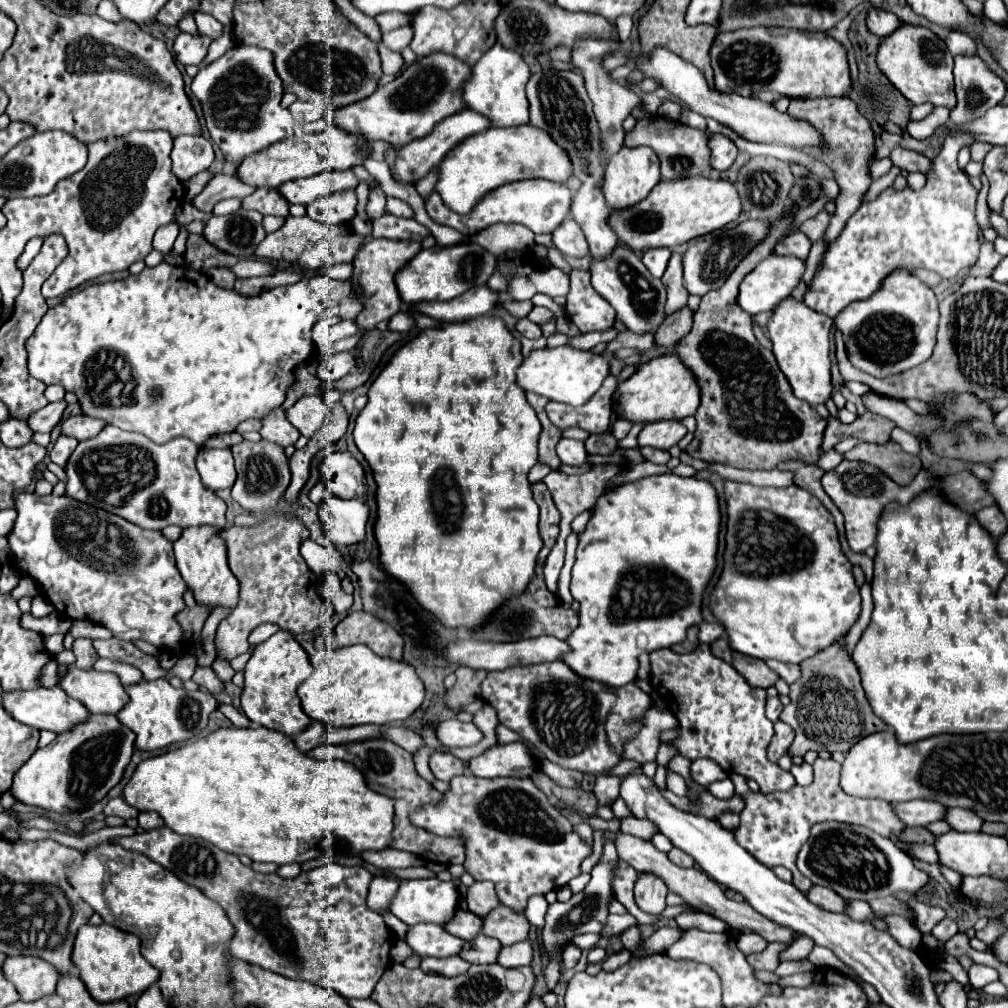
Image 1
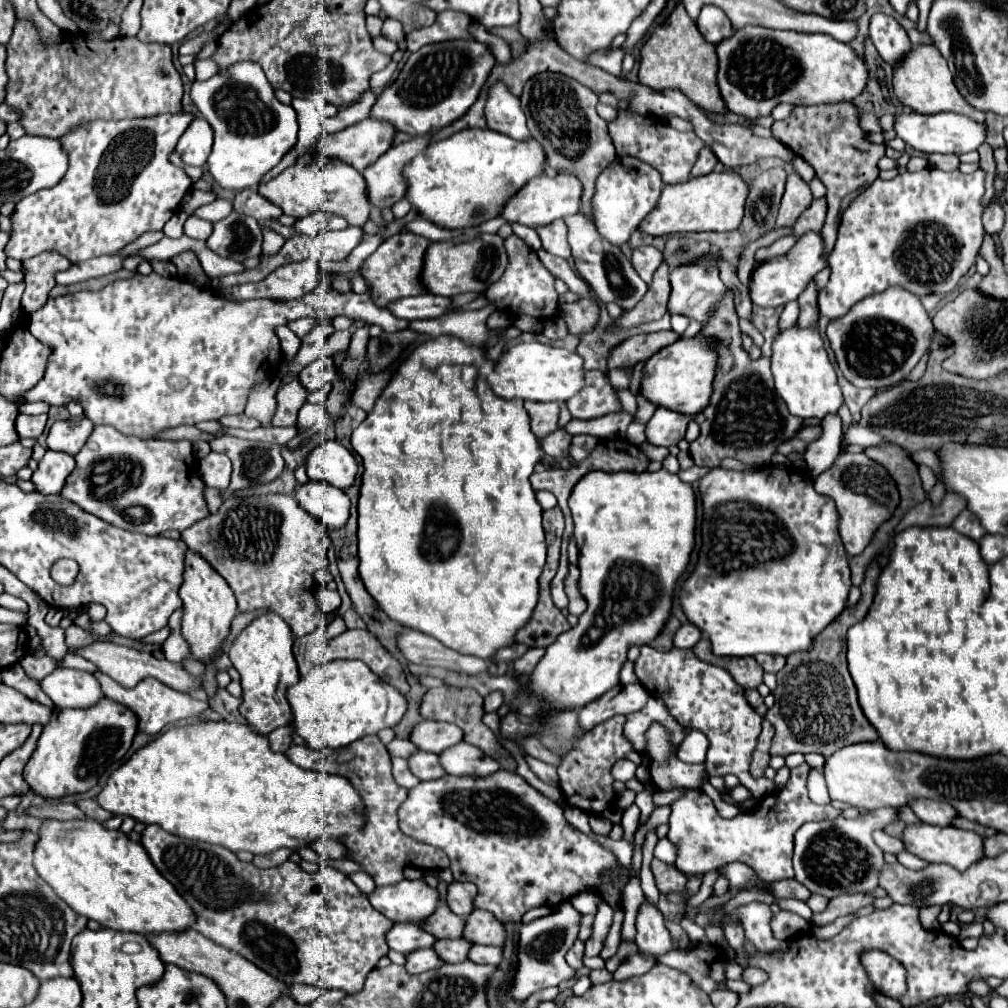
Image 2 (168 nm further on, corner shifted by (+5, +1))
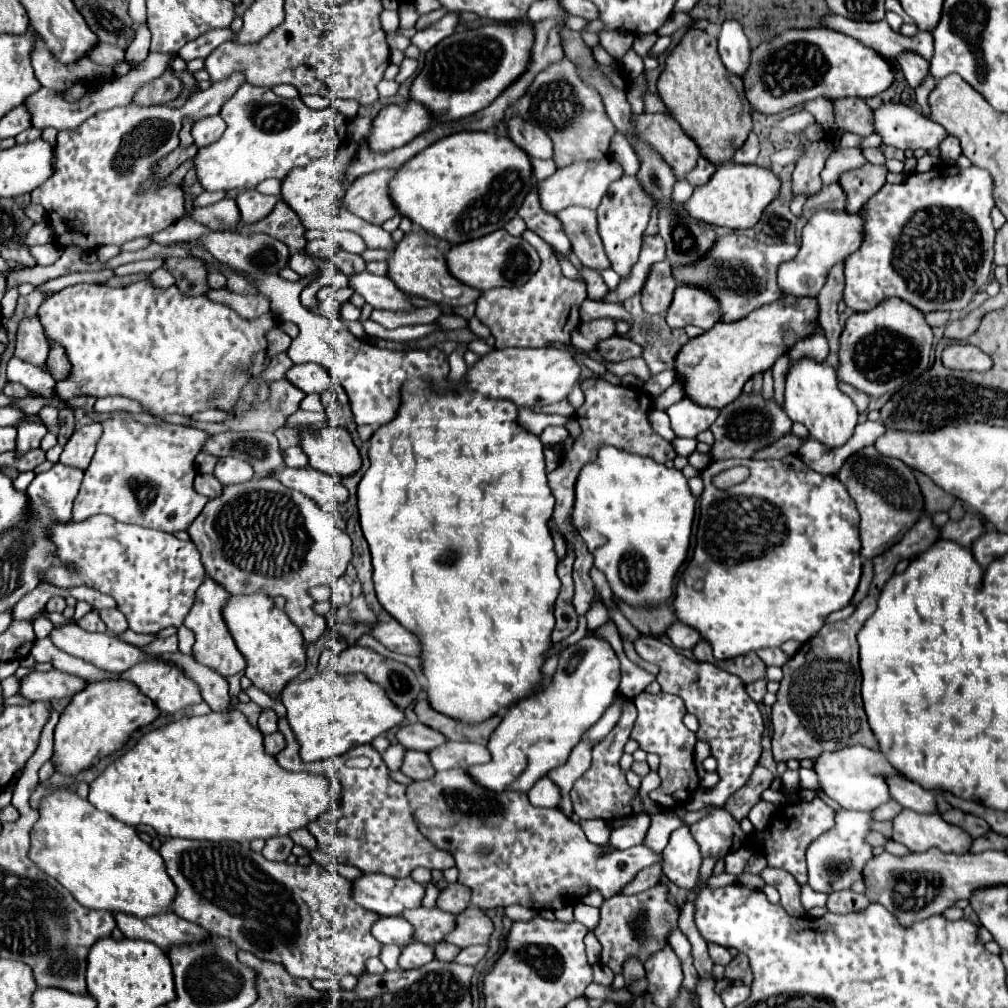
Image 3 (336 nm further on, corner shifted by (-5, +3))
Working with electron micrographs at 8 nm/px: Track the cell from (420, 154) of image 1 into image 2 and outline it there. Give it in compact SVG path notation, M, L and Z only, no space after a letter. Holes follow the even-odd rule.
M422 135L406 143L398 143L390 147L390 151L382 155L382 159L362 171L362 177L366 181L366 195L372 207L390 209L404 197L406 181L402 179L402 169L430 143L428 139L430 135Z

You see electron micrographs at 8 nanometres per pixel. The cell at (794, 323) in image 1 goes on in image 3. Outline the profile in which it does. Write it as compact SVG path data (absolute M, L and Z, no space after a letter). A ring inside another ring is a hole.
M800 357L792 363L786 375L786 413L792 421L804 423L810 431L810 437L826 443L828 447L844 445L856 427L858 409L854 401L840 391L836 371L830 365L814 361L810 357Z

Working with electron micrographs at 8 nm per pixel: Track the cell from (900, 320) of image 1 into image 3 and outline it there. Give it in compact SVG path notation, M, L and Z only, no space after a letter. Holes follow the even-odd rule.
M898 297L884 299L876 309L870 309L868 313L852 313L848 317L840 335L838 379L874 397L896 391L928 369L932 339L932 327L926 323L920 309Z

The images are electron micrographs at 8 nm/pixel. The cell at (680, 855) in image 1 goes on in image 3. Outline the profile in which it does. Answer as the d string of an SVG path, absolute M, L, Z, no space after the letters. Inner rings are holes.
M648 865L648 869L642 869L636 879L632 881L632 885L628 885L624 889L624 895L634 895L634 893L640 893L644 889L650 889L652 885L658 885L662 879L662 865Z

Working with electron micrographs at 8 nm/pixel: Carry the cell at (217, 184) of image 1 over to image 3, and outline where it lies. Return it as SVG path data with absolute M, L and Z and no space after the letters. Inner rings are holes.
M354 141L340 145L334 155L324 155L316 161L310 161L306 167L300 169L292 169L292 173L288 173L288 177L282 181L282 191L280 197L284 197L284 201L288 201L288 205L292 205L292 209L296 209L298 217L304 221L306 229L340 229L340 231L354 231L358 233L368 249L394 249L394 241L390 237L390 233L386 233L382 227L378 225L368 225L368 221L360 221L360 217L356 217L354 213L348 213L348 209L340 209L340 205L336 205L336 201L340 201L340 197L344 197L344 193L348 191L348 181L344 181L344 173L348 171L348 165L352 165L352 161L356 161L356 149L358 145Z

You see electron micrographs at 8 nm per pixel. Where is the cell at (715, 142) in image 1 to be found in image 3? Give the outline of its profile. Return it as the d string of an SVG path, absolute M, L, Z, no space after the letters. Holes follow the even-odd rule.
M700 157L696 169L686 175L686 181L688 181L690 185L694 185L694 187L696 187L696 185L704 185L704 183L714 175L714 171L716 171L716 165L712 165L706 157Z

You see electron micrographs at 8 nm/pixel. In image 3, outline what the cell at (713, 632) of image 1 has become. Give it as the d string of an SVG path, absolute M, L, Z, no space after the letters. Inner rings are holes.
M674 623L666 635L670 637L670 641L674 643L674 647L678 649L694 649L694 645L702 639L696 629L692 629L690 625L684 625L684 623Z

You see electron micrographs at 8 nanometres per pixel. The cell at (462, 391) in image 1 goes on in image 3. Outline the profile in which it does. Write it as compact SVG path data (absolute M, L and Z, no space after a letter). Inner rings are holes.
M410 379L404 383L402 387L402 397L400 397L400 407L398 407L398 413L396 417L390 421L390 423L384 423L380 425L374 435L370 437L370 467L368 471L364 473L360 485L358 485L358 511L360 511L360 525L362 525L362 531L364 531L364 537L370 545L370 553L372 553L372 567L374 567L374 589L376 589L376 597L378 601L382 603L382 607L396 619L400 621L408 631L412 631L414 635L420 637L422 641L422 659L424 659L424 669L422 673L426 675L428 679L428 699L430 699L430 705L444 713L444 715L450 715L450 717L458 717L458 719L464 719L468 723L476 721L484 721L488 717L492 717L494 713L500 713L502 709L506 709L510 703L514 703L516 699L522 699L526 695L530 695L530 691L536 687L536 683L540 681L540 667L544 663L544 653L546 649L550 647L550 633L554 629L554 601L558 597L558 591L560 591L560 579L556 575L556 565L558 565L558 555L556 555L556 549L554 549L554 539L550 535L550 529L548 529L548 521L552 517L552 509L554 509L554 497L546 485L546 463L544 463L544 445L540 443L538 435L534 433L528 433L528 429L524 429L518 421L516 421L516 415L518 415L518 407L512 405L512 401L502 401L502 399L488 399L488 397L482 397L478 395L464 379L456 385L456 389L450 387L450 379L440 379L440 381L430 381L430 379Z

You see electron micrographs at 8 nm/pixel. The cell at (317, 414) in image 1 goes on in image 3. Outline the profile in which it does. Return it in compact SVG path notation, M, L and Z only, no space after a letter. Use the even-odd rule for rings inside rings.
M288 379L274 381L270 391L270 399L260 403L256 409L248 407L236 419L226 423L200 423L196 427L206 429L208 433L224 433L224 431L276 431L284 425L284 421L298 411L300 401L306 397L304 391L296 389Z

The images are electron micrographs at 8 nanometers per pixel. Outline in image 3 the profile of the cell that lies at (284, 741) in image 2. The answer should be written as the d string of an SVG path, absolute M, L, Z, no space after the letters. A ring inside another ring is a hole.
M280 731L272 733L272 735L266 735L264 737L264 747L266 747L266 753L280 753L280 749L284 749L284 735Z

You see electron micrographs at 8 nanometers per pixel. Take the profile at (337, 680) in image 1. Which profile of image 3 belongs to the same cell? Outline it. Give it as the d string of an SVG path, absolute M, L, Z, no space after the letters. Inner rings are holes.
M324 671L308 681L290 681L282 691L282 703L288 709L288 723L300 743L302 761L320 761L344 755L348 749L372 743L374 737L396 727L404 713L384 693L380 685L368 681L364 673L340 675Z

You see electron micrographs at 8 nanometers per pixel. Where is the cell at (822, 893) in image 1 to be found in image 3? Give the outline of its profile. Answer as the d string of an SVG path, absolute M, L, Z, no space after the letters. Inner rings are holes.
M766 867L766 869L762 871L762 879L764 879L768 885L772 885L772 887L778 889L778 893L780 893L780 897L782 897L780 905L782 905L792 917L804 915L804 909L802 909L802 905L800 905L800 893L802 893L802 889L800 889L800 883L798 883L790 873L786 873L784 869Z

